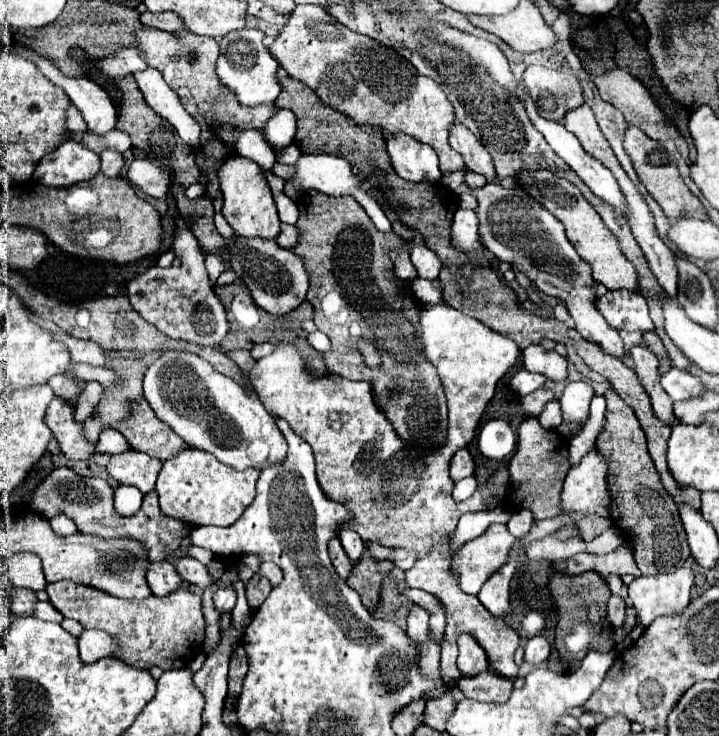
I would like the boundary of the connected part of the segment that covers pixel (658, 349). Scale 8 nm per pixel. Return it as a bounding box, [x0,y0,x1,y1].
[644,331,672,371]

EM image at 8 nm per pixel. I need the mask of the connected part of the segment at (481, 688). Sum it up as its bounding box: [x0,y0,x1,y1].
[458,669,514,703]

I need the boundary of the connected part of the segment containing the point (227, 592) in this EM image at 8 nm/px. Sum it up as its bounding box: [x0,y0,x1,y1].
[214,587,236,613]

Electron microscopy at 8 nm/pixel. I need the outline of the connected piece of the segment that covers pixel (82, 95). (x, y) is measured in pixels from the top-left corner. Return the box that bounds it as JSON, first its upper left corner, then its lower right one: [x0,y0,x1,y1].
[35,55,116,133]

